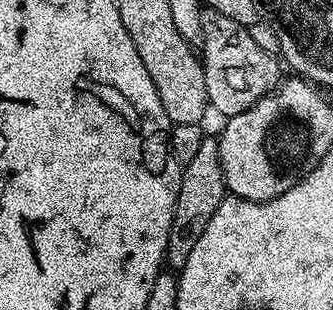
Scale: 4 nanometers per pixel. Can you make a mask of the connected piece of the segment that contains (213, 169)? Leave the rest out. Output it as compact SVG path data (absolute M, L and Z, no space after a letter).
M207 137L203 141L203 145L199 145L194 159L190 163L184 164L181 173L179 197L175 201L171 233L167 237L167 249L165 250L165 258L170 268L181 268L187 261L187 257L191 257L191 249L195 249L195 241L199 241L199 233L203 233L203 229L207 229L207 221L211 221L215 209L219 209L219 205L226 198L227 192L219 161L217 139Z

